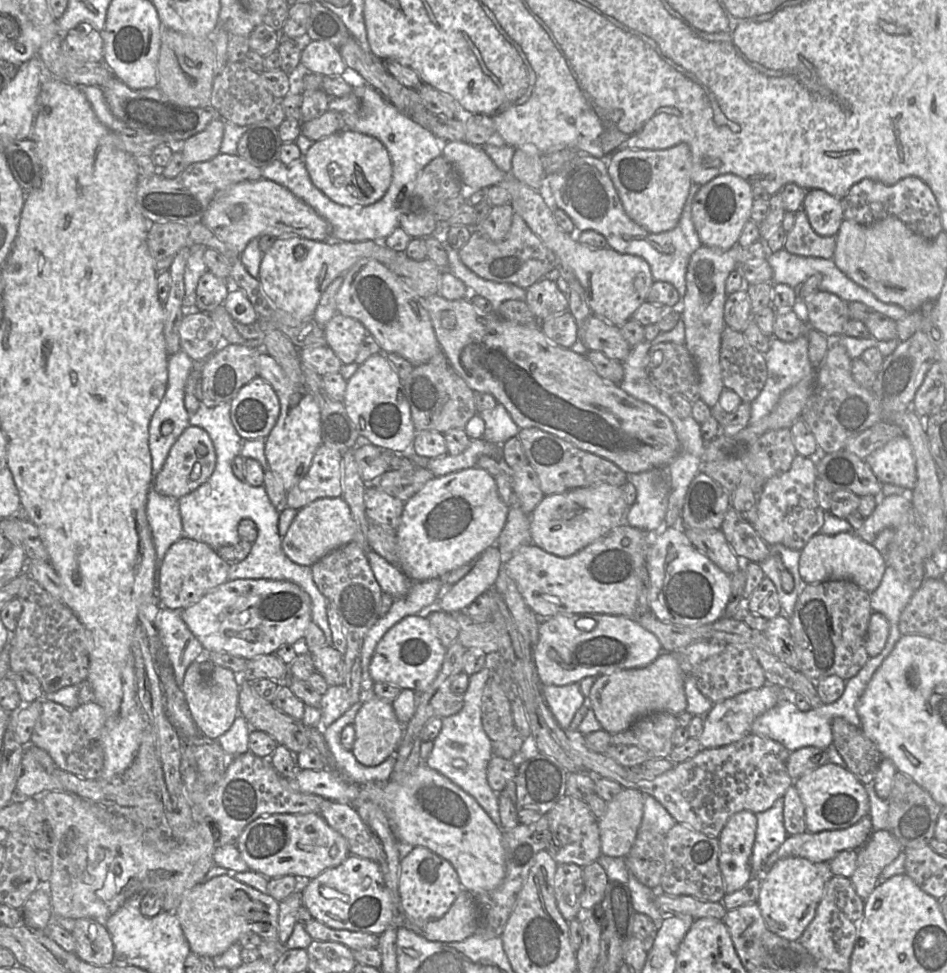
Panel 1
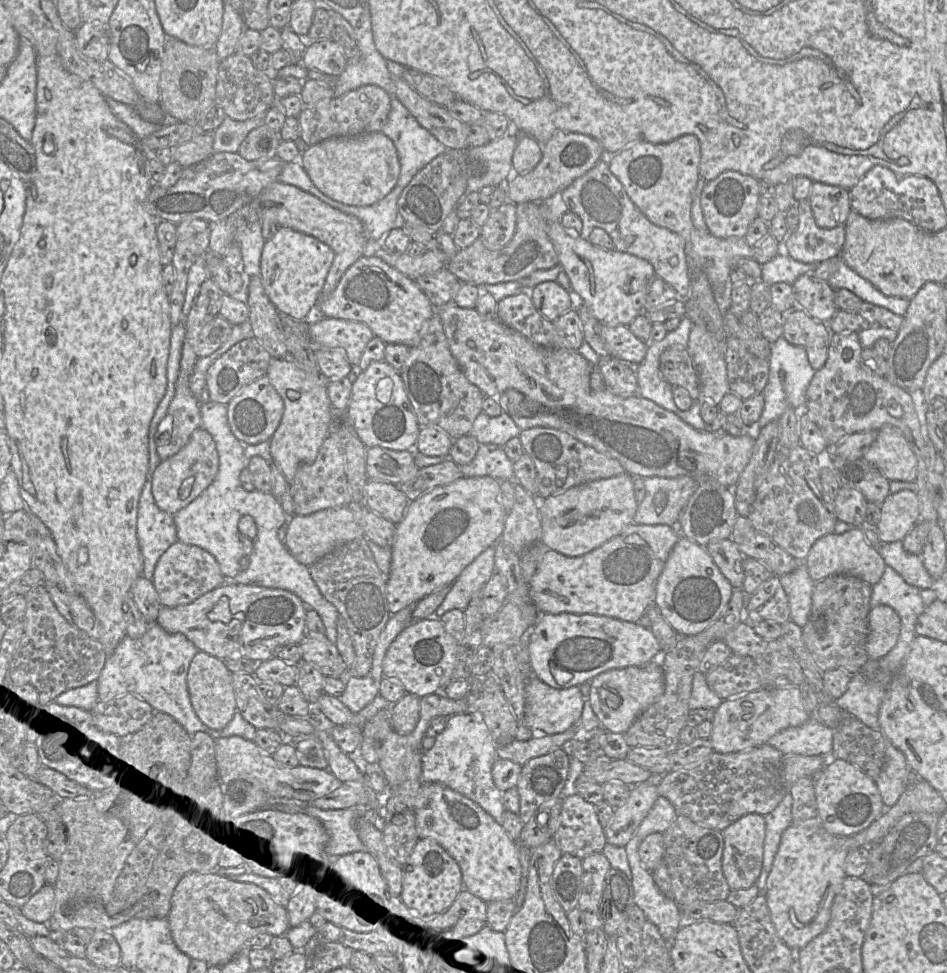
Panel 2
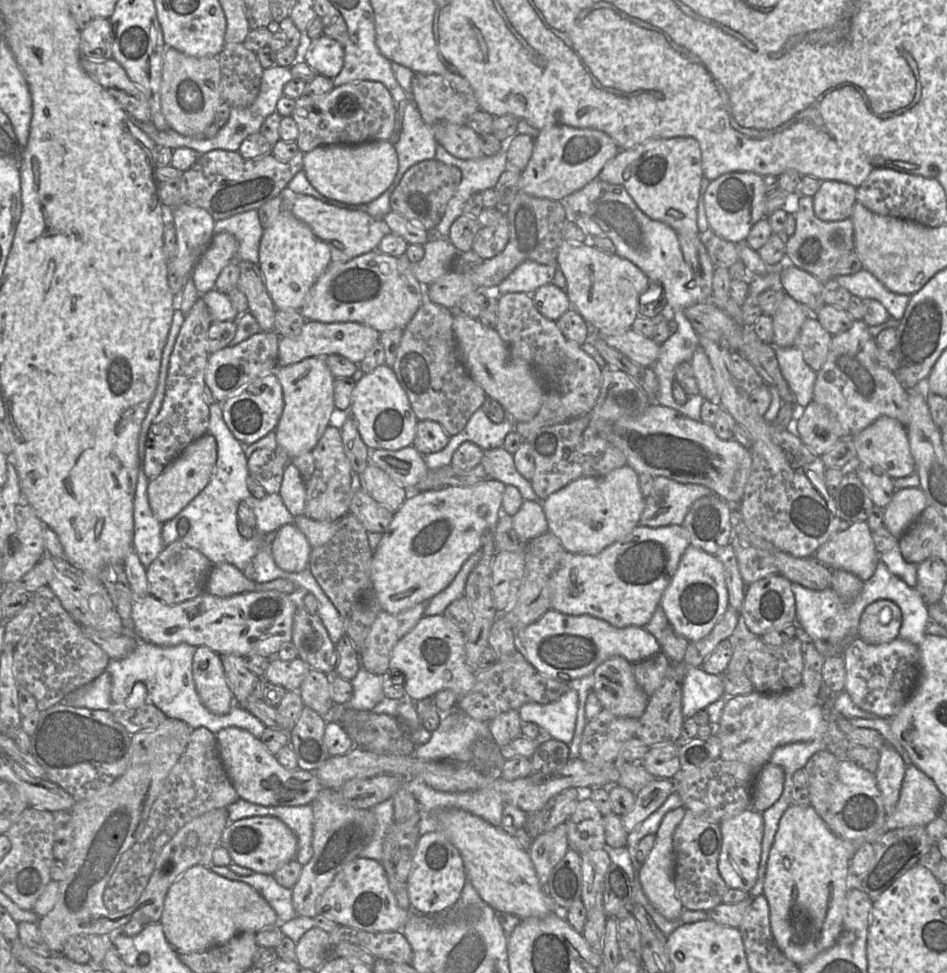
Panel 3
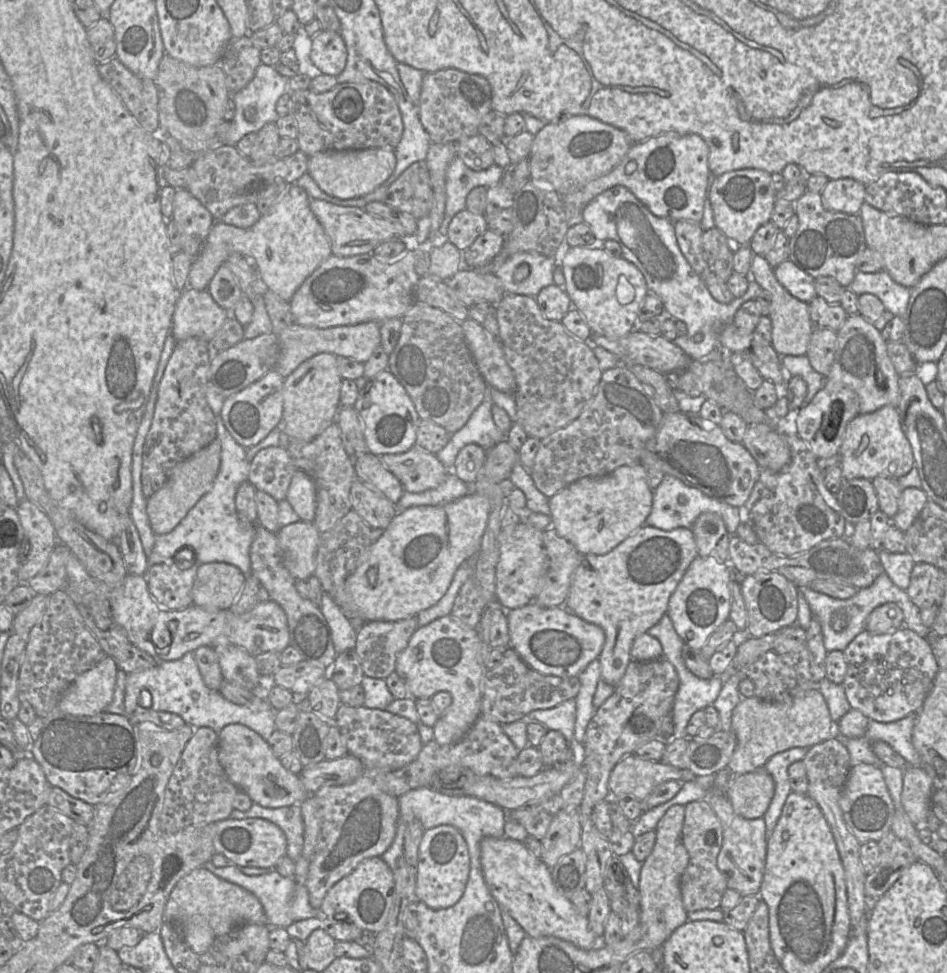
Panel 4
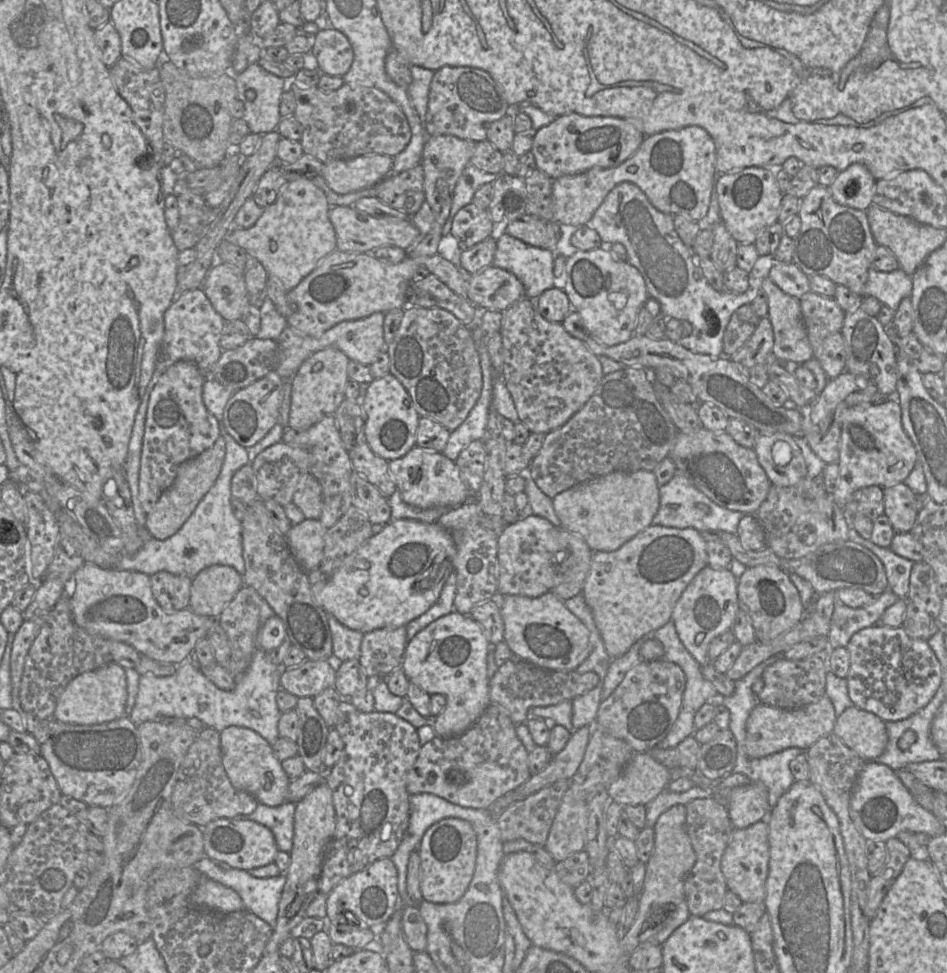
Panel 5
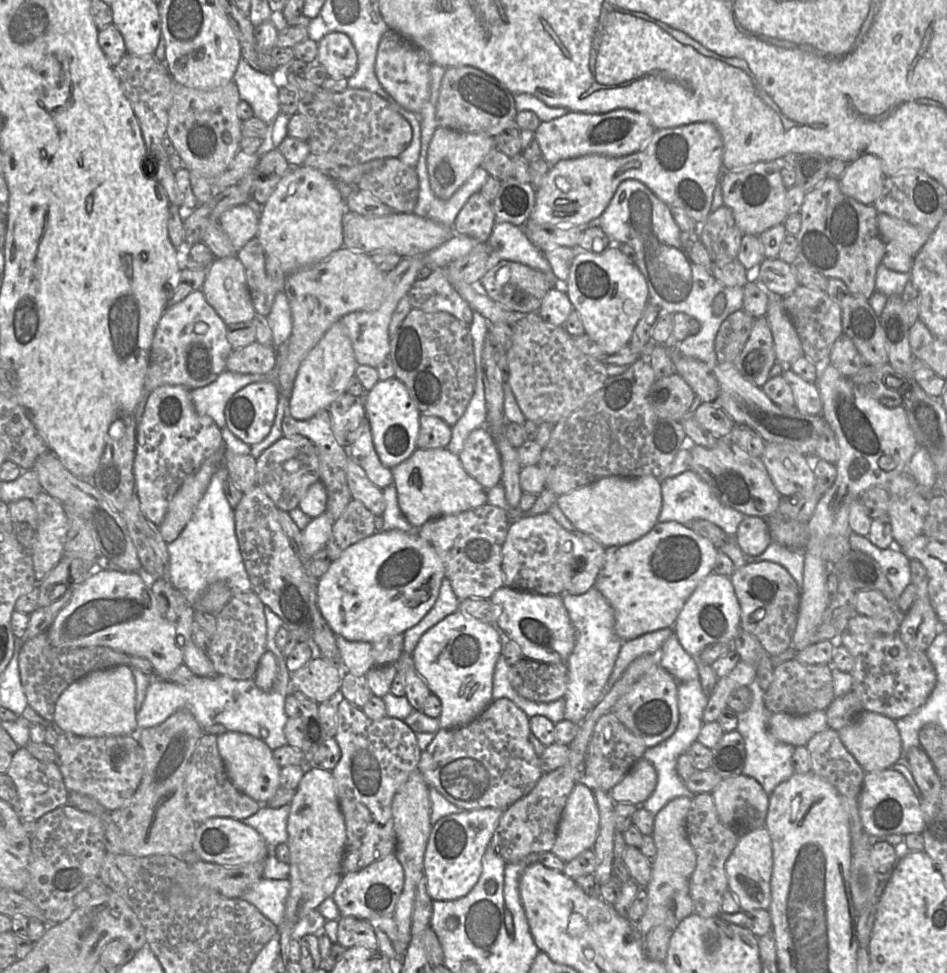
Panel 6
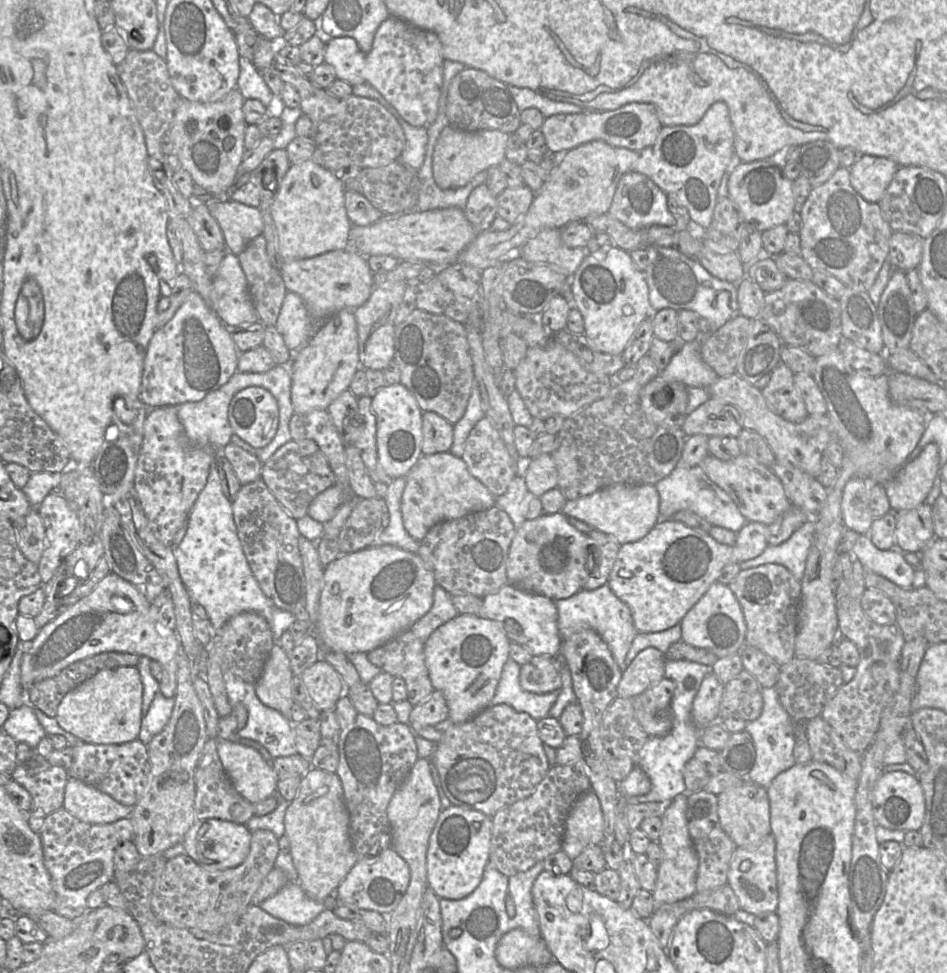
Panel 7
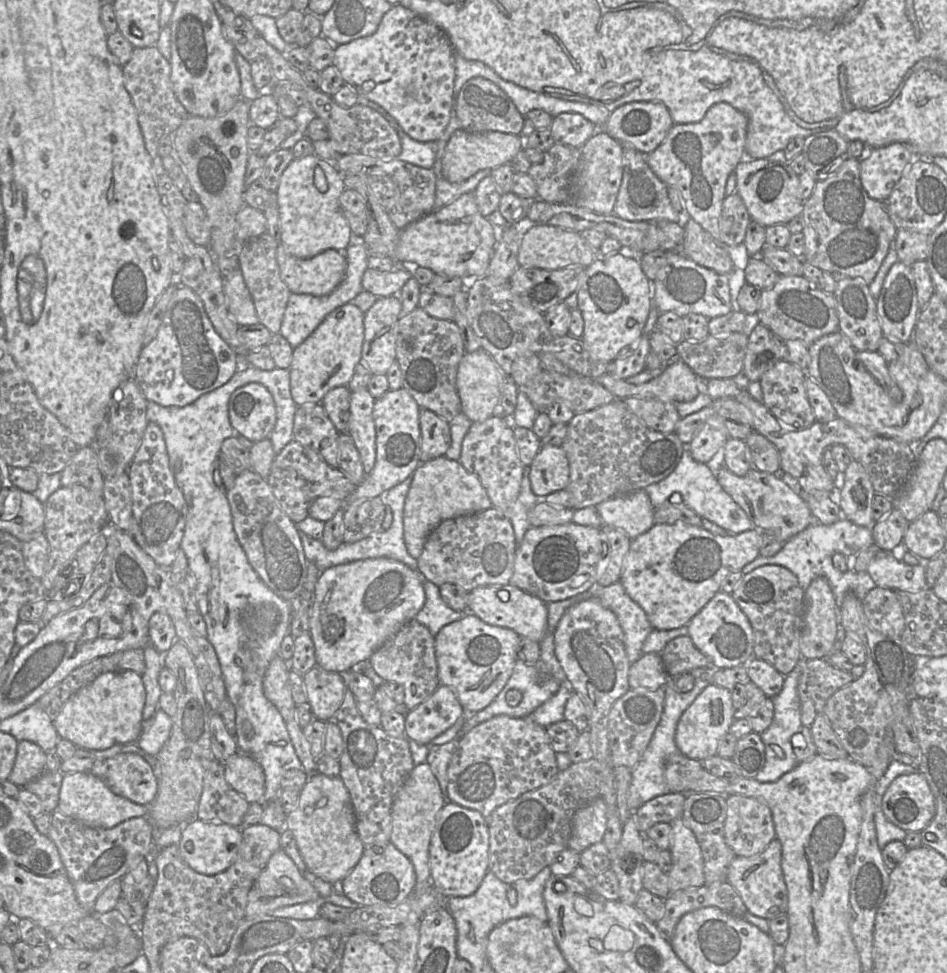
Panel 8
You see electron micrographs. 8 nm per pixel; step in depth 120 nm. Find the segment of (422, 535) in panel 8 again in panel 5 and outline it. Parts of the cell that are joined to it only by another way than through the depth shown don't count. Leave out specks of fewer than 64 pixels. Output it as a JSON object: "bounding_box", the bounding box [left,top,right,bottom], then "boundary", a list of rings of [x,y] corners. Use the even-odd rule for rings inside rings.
{"bounding_box":[388,445,476,509],"boundary":[[[416,445],[403,457],[388,462],[397,490],[400,491],[403,501],[409,505],[421,509],[438,506],[457,507],[468,500],[475,500],[476,494],[472,494],[461,479],[455,461],[442,452],[429,451]]]}

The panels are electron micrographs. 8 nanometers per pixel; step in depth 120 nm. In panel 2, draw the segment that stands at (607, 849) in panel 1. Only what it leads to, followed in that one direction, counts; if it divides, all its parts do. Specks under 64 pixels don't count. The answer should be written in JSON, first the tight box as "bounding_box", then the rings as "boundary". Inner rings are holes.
{"bounding_box":[604,775,661,847],"boundary":[[[652,775],[649,780],[632,787],[626,803],[614,809],[604,828],[608,844],[617,847],[627,845],[659,796],[656,783],[661,776]]]}

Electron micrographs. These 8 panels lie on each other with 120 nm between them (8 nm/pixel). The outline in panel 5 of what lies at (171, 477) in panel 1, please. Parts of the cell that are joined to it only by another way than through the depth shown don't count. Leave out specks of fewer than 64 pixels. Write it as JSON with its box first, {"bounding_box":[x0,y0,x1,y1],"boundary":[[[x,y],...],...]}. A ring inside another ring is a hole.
{"bounding_box":[145,435,225,540],"boundary":[[[220,435],[212,447],[186,460],[178,467],[174,482],[160,495],[153,509],[146,515],[145,527],[153,538],[165,540],[183,526],[215,483],[222,469],[225,453],[225,439]]]}

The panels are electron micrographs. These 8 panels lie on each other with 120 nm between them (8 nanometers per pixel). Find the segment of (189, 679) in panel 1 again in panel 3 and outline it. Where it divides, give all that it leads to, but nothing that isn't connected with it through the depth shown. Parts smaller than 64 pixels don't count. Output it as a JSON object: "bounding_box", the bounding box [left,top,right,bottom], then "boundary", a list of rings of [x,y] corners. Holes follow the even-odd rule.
{"bounding_box":[192,646,235,714],"boundary":[[[206,646],[195,648],[192,674],[202,704],[213,714],[228,713],[235,703],[219,654]]]}

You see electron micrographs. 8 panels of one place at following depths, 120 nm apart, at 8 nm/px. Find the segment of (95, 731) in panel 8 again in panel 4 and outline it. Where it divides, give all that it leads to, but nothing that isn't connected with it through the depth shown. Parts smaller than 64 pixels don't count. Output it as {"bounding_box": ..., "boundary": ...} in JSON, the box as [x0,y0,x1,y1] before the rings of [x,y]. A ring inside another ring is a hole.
{"bounding_box":[58,655,118,716],"boundary":[[[106,655],[64,690],[58,708],[74,716],[94,716],[104,712],[113,699],[118,670],[115,660]]]}

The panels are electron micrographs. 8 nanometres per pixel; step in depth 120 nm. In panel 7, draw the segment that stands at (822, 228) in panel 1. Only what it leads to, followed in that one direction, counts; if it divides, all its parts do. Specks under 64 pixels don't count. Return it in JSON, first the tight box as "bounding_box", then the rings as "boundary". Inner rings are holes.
{"bounding_box":[849,155,899,203],"boundary":[[[859,155],[849,168],[852,187],[866,201],[878,203],[892,181],[899,165],[886,157]]]}

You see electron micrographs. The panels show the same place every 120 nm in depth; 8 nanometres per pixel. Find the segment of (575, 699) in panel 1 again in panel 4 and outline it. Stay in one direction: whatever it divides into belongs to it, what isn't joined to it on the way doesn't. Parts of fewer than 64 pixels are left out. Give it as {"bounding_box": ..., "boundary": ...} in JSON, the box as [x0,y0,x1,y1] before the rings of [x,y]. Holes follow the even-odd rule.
{"bounding_box":[527,698,576,745],"boundary":[[[571,698],[553,708],[534,710],[527,719],[541,723],[548,730],[560,731],[569,745],[575,738],[576,700]]]}

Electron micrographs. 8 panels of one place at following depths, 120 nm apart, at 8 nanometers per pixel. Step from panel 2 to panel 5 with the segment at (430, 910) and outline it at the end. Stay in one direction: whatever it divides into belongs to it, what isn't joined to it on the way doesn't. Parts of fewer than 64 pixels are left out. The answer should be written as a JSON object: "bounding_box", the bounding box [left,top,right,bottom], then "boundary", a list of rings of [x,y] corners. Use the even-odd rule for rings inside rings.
{"bounding_box":[418,818,477,904],"boundary":[[[458,818],[440,820],[425,832],[418,852],[423,900],[435,904],[450,904],[462,898],[473,878],[477,856],[477,837],[472,825]]]}

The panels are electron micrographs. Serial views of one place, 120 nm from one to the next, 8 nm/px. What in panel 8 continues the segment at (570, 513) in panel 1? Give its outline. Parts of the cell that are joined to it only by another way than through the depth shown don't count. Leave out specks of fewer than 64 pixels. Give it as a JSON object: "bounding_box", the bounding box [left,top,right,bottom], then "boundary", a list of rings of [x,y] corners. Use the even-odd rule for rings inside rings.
{"bounding_box":[596,489,655,539],"boundary":[[[644,489],[607,499],[596,505],[596,509],[605,526],[617,528],[631,539],[655,524],[655,508]]]}

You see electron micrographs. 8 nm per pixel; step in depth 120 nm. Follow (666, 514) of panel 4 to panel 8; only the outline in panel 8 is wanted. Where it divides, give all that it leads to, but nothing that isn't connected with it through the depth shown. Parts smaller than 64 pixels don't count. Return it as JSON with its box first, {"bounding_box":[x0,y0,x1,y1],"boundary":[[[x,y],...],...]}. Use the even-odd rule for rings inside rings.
{"bounding_box":[644,447,755,534],"boundary":[[[687,447],[683,450],[681,459],[674,471],[661,481],[646,486],[644,490],[649,495],[654,508],[658,508],[665,501],[669,500],[674,503],[684,503],[701,518],[706,518],[717,524],[728,533],[739,534],[755,528],[755,525],[744,510],[719,484],[709,466],[706,463],[694,460]]]}

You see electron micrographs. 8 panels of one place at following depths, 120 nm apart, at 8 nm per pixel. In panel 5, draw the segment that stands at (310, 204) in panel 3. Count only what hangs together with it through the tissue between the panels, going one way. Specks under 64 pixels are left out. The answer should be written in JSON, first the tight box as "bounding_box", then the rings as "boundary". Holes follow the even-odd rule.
{"bounding_box":[329,206,422,253],"boundary":[[[331,206],[329,218],[336,233],[337,250],[342,252],[373,253],[383,246],[410,250],[422,237],[411,219],[376,218],[355,209],[354,206]]]}

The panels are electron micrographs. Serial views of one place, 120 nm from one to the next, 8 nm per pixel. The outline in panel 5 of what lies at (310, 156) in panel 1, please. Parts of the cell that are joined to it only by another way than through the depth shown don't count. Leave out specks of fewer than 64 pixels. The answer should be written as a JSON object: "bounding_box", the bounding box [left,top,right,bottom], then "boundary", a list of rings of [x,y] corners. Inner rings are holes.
{"bounding_box":[321,154,393,194],"boundary":[[[371,154],[323,164],[321,175],[329,188],[338,194],[348,194],[377,185],[390,172],[393,157]]]}

